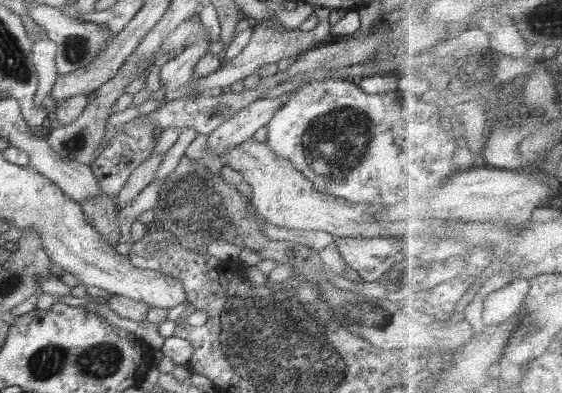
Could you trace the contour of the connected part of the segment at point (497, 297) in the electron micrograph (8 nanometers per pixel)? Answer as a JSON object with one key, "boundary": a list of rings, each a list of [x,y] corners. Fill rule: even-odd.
{"boundary":[[[532,279],[513,280],[500,291],[495,291],[489,303],[485,303],[483,322],[487,325],[501,325],[509,321],[521,307],[524,307],[525,299],[532,289]]]}

